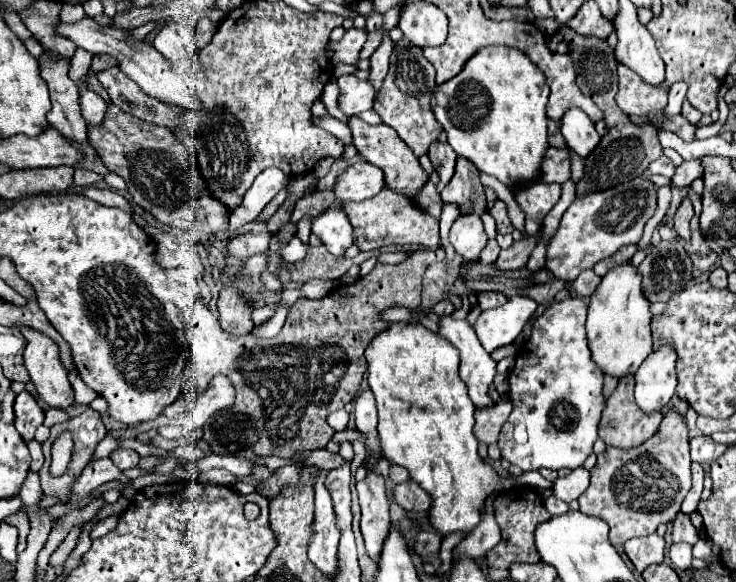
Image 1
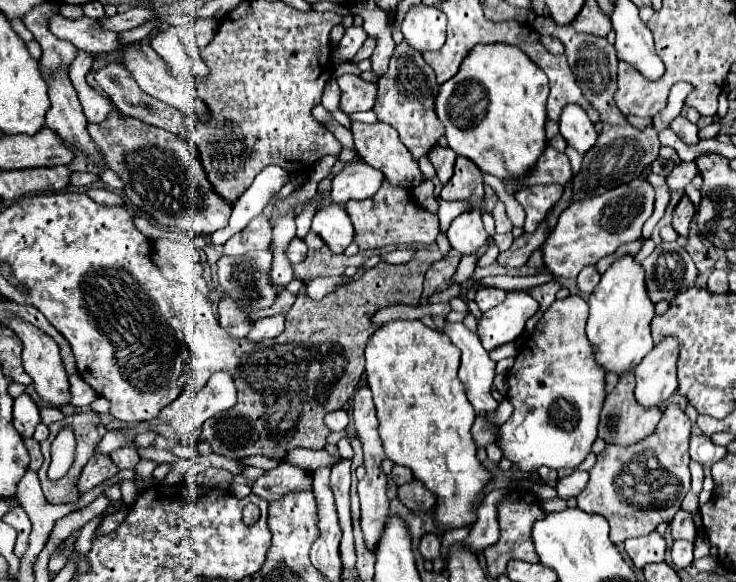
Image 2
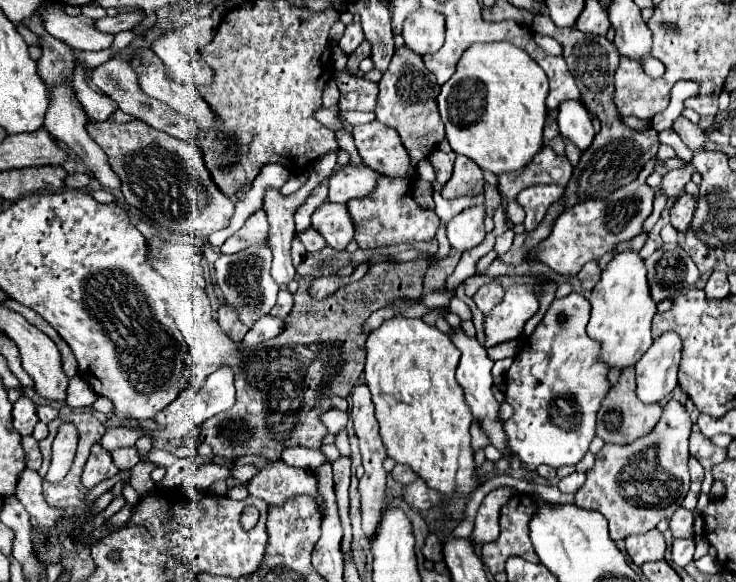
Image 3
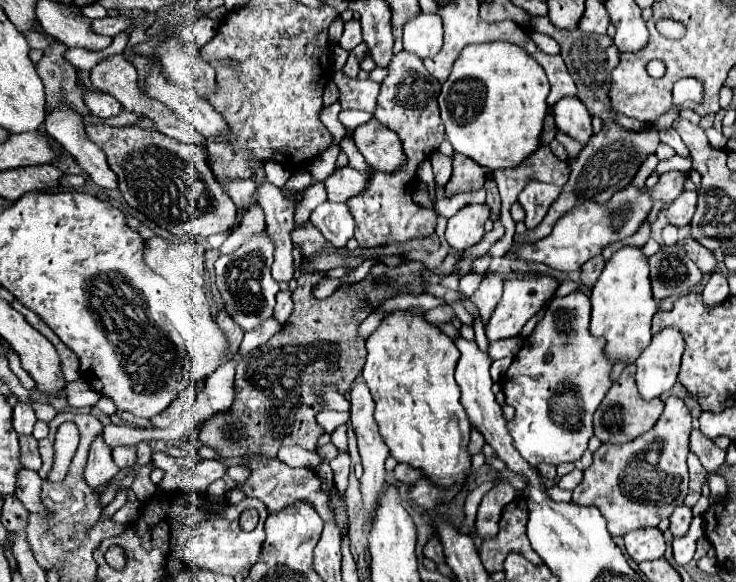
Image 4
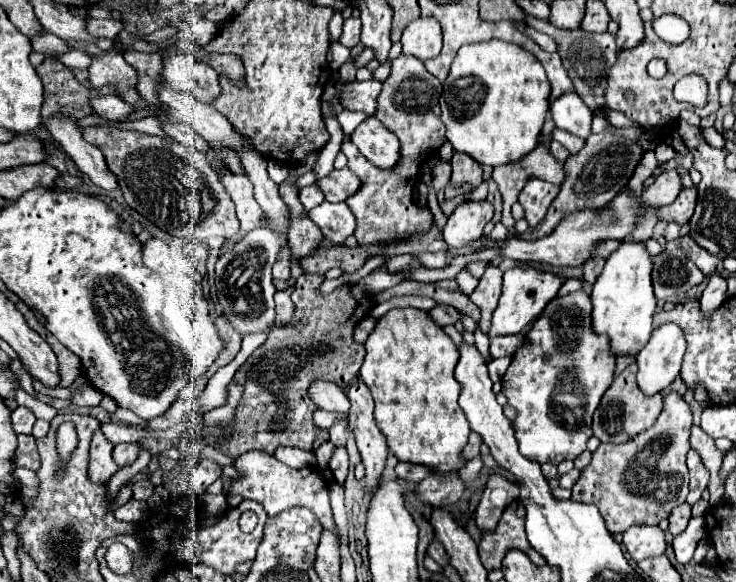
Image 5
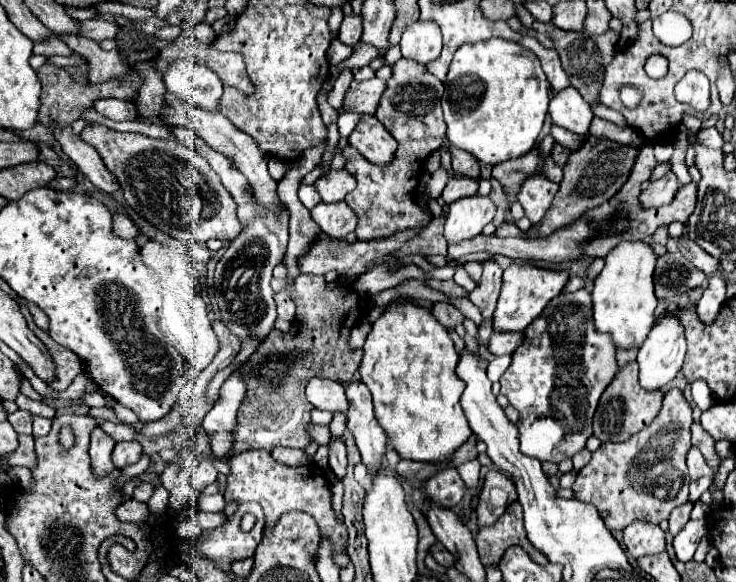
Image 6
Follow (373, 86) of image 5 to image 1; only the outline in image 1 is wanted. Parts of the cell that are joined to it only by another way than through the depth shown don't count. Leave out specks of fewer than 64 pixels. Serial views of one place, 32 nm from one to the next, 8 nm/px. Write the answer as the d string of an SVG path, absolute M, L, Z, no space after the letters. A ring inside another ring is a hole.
M346 74L338 78L338 86L340 86L340 98L338 98L340 110L346 116L354 116L358 112L372 108L376 90L372 88L370 82L362 82L354 74Z

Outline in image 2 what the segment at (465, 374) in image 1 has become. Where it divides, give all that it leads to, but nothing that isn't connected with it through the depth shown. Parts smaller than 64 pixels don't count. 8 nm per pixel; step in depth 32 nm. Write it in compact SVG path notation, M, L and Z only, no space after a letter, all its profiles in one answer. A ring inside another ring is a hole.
M462 322L446 324L444 334L448 334L452 344L462 352L458 378L466 388L468 402L472 404L476 414L492 414L498 408L498 402L490 392L496 362L490 360L480 338L468 332Z

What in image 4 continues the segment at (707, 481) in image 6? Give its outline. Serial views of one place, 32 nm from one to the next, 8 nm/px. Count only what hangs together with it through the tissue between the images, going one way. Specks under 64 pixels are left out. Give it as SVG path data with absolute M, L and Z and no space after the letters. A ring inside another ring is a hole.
M694 452L688 454L688 468L690 468L690 492L688 492L684 504L692 508L700 500L700 492L702 492L702 486L706 484L708 474L706 474L704 466L700 464L700 460Z

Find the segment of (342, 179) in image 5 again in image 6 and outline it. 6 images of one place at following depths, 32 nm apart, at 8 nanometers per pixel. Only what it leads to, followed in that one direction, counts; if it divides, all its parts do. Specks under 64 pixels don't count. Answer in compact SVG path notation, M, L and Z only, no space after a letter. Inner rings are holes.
M330 170L314 182L322 202L340 202L350 190L354 190L354 186L356 178L346 170Z

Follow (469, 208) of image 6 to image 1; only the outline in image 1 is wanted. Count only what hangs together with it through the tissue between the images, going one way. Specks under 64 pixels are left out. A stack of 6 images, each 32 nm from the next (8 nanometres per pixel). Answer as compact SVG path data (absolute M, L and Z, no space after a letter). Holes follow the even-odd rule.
M462 214L454 220L450 228L450 244L462 258L478 262L486 242L488 236L478 214Z

